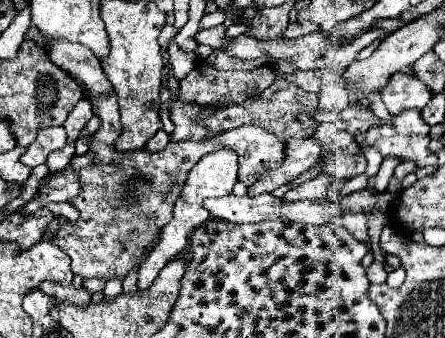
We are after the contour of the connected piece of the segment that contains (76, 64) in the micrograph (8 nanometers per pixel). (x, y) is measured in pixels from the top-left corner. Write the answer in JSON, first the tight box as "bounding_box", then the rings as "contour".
{"bounding_box":[48,41,114,101],"contour":[[[56,41],[54,45],[50,45],[48,57],[52,63],[68,71],[76,81],[86,85],[92,95],[92,101],[98,95],[106,95],[114,91],[102,71],[100,61],[90,53],[90,49],[68,41]]]}

